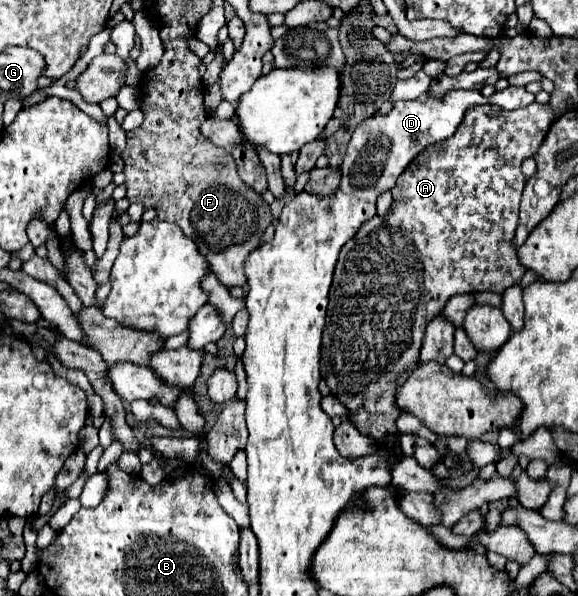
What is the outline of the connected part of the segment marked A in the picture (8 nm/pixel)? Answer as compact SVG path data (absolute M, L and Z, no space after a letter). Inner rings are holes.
M533 102L511 112L493 104L473 106L451 138L427 146L399 176L391 190L391 210L385 216L367 220L341 248L323 330L321 376L327 380L333 396L351 410L351 422L357 430L375 438L377 444L385 434L399 434L395 420L401 410L395 406L395 390L417 366L425 328L439 316L443 304L457 294L485 290L503 294L505 288L519 284L525 274L513 246L525 186L521 162L537 152L551 122L553 112L549 104Z

